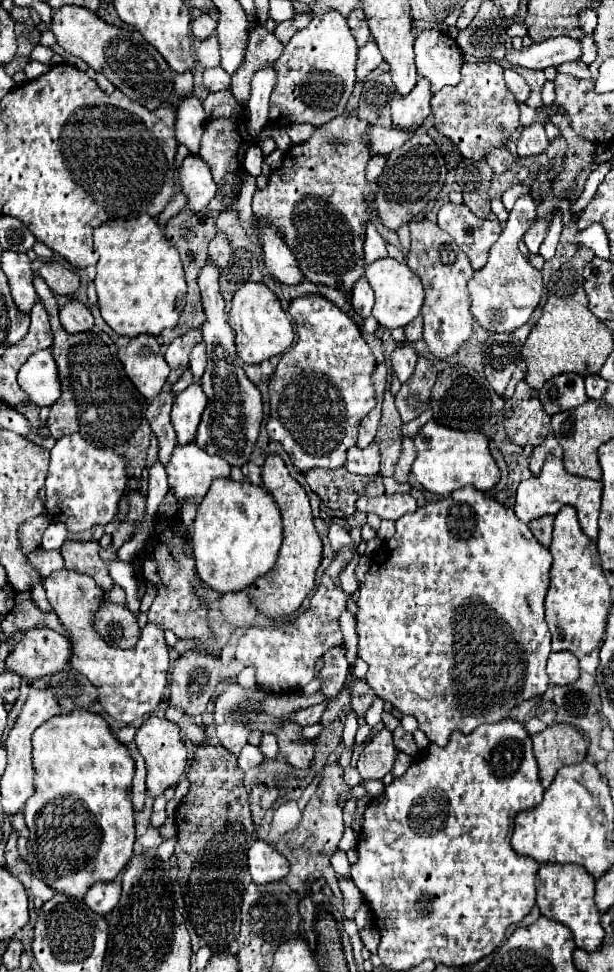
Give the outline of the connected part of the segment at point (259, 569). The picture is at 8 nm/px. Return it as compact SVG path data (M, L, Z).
M232 479L212 481L208 495L198 505L190 533L196 573L206 587L220 595L236 593L272 569L282 541L280 511L274 503L272 495L260 485L236 483Z

